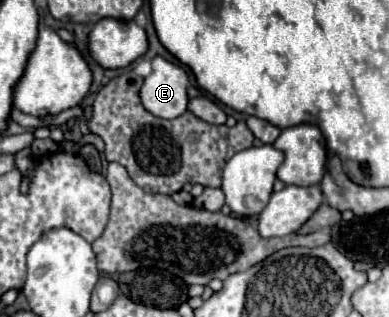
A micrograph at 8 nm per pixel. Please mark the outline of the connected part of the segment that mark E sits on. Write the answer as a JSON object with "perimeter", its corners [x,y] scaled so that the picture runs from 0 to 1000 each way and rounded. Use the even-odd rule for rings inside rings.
{"perimeter":[[[393,183],[393,227],[362,271],[368,334],[409,372],[455,372],[481,347],[481,227],[414,183]]]}

